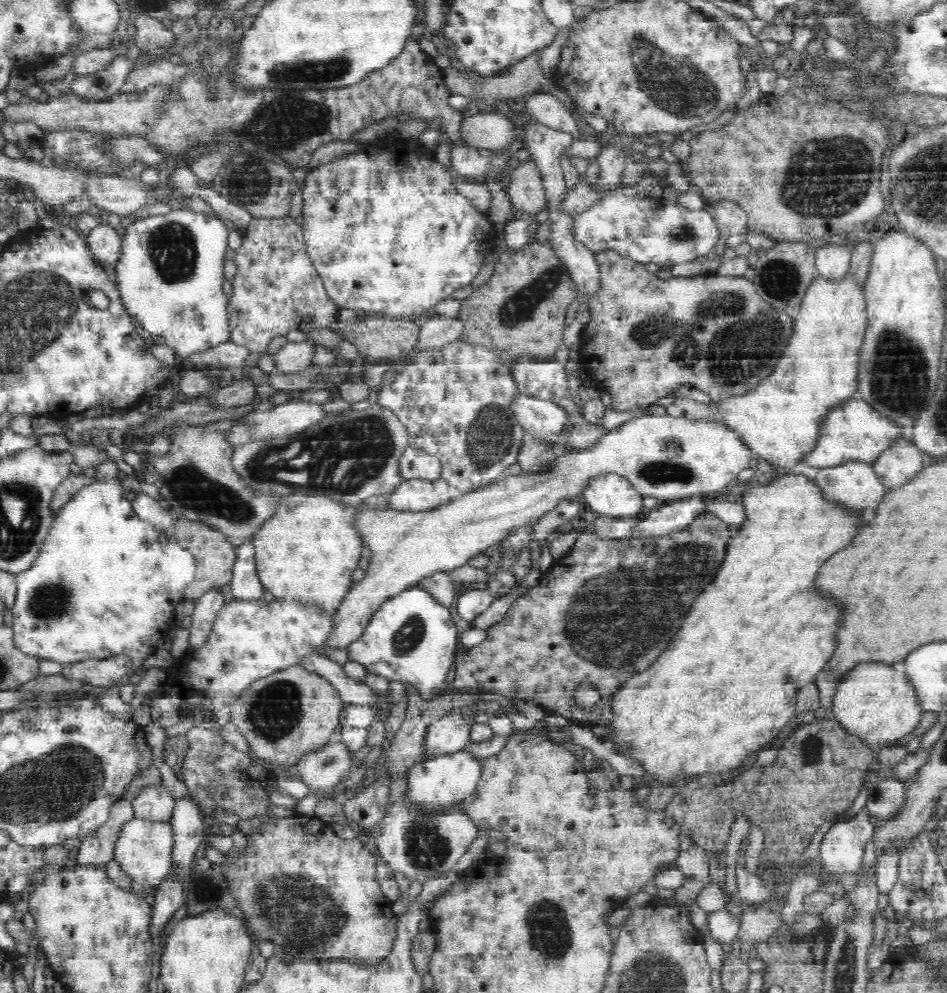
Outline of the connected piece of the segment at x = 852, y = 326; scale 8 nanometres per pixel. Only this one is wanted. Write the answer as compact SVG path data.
M849 272L840 281L826 281L818 276L806 290L791 337L773 372L755 389L710 405L718 417L728 422L728 426L736 426L736 430L744 434L743 441L756 450L756 458L767 460L775 472L789 472L807 454L812 453L820 438L820 426L832 408L855 396L859 388L859 350L866 328L865 296L863 287L857 284L855 278Z

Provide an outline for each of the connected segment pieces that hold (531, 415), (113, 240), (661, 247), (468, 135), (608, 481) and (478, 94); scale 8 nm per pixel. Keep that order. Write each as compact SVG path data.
M519 394L514 402L516 421L527 437L550 439L564 430L568 422L567 410L558 403Z
M98 224L89 232L86 239L95 259L99 259L107 270L114 271L121 255L121 237L109 224Z
M648 169L636 186L626 186L603 194L588 210L575 216L572 231L576 240L593 253L612 250L621 257L648 264L680 264L705 257L721 234L709 208L692 212L678 205L678 190Z
M501 108L488 114L478 113L464 117L461 137L466 145L498 150L516 139L513 117Z
M618 474L595 477L583 490L584 506L595 513L614 518L640 517L646 511L641 495L632 483Z
M541 51L530 54L527 58L519 61L509 68L504 74L500 76L491 75L484 78L482 82L474 82L467 78L465 74L456 68L448 67L441 70L442 77L444 78L445 86L451 95L465 96L468 99L484 100L490 105L502 105L506 99L515 99L516 97L530 96L534 93L550 93L564 99L564 92L557 86L553 80L546 78L542 67L539 64L539 55Z

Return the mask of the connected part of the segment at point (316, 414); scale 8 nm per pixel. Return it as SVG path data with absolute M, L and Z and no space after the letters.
M304 400L288 401L285 404L276 405L269 410L258 411L255 409L251 411L242 418L237 419L233 427L226 432L225 437L233 447L262 439L285 437L302 432L326 416L326 412L318 403L310 403Z

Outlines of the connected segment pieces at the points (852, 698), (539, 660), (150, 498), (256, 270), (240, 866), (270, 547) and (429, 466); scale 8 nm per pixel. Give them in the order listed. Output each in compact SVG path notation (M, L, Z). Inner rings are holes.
M856 666L852 674L844 674L844 678L840 680L842 682L837 684L830 708L834 719L844 727L844 730L866 742L873 751L909 735L922 718L924 710L918 706L914 687L907 676L896 672L893 666Z
M708 512L698 515L686 530L654 538L656 551L651 555L643 550L643 545L649 541L646 537L634 536L622 542L594 535L592 526L582 529L568 556L554 562L550 571L539 578L538 586L513 602L503 619L487 628L486 638L480 644L458 649L460 654L456 654L452 686L476 694L496 693L526 700L544 706L545 713L562 715L578 722L588 722L590 718L591 722L596 722L596 718L604 718L606 722L606 716L610 714L608 701L611 694L617 691L628 674L650 666L656 660L656 654L668 646L672 634L676 634L680 622L684 622L688 606L692 606L694 598L716 578L731 538L728 525ZM583 681L594 684L601 695L591 709L576 709L574 687Z
M140 488L134 500L131 500L134 512L144 521L152 524L157 530L172 538L172 528L175 526L174 518L169 509L164 509L158 503L155 491Z
M292 217L252 219L242 235L241 246L236 248L235 252L233 261L236 265L236 276L232 278L233 294L228 298L227 304L228 321L231 322L230 341L248 347L254 358L268 352L268 344L273 338L286 337L289 331L296 329L306 333L318 329L331 329L339 322L340 306L325 291L321 276L307 253L303 227Z
M296 813L292 817L261 822L258 830L250 836L246 852L242 856L238 852L234 852L234 850L226 854L226 862L222 866L222 870L224 870L222 876L226 876L226 880L230 882L232 896L240 904L239 907L245 916L244 920L246 922L244 923L250 932L254 932L256 939L272 940L275 947L282 948L285 953L290 954L297 960L328 961L331 959L344 959L362 966L372 966L390 954L397 937L397 917L392 913L392 908L388 904L389 900L386 900L386 896L380 889L376 876L374 876L376 874L376 864L378 864L378 856L374 856L364 842L356 840L356 837L352 838L352 840L342 840L340 836L336 836L336 832L330 828L330 824L324 824L322 820L316 820L314 815Z
M323 494L282 496L274 516L253 539L257 575L263 588L277 601L296 601L333 615L354 585L352 572L364 547L353 525L354 510Z
M406 447L399 460L399 469L403 480L435 481L442 476L440 459L420 447Z

